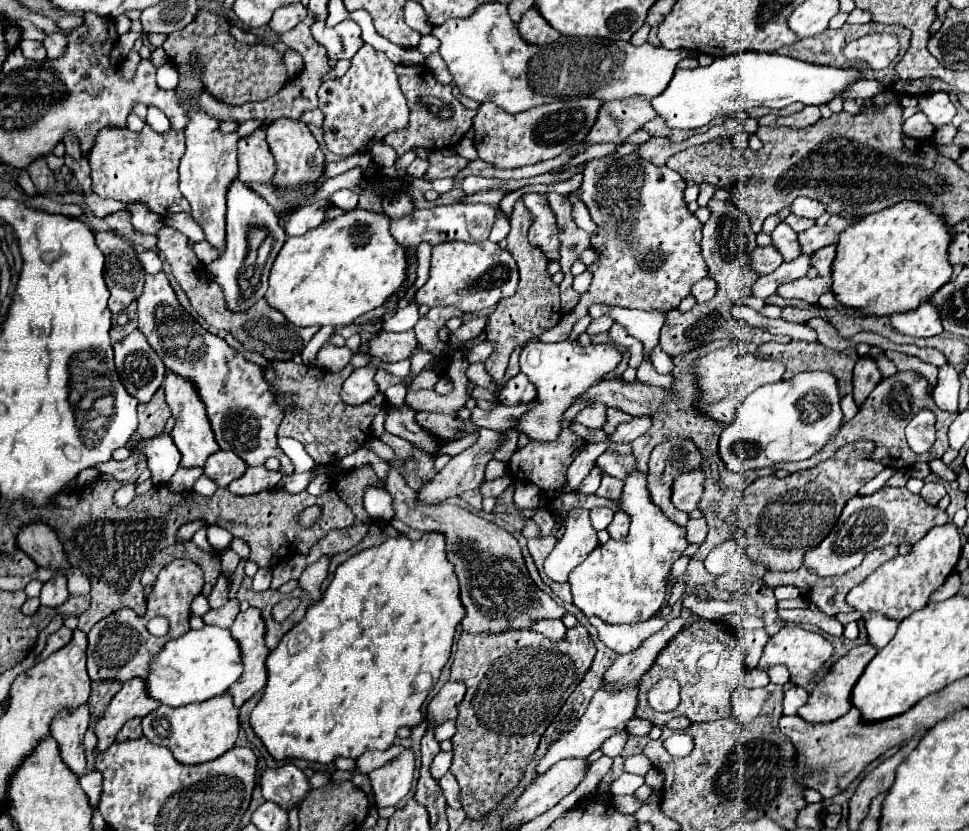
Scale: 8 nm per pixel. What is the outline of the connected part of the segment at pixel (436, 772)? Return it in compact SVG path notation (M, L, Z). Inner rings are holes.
M440 752L434 760L432 760L432 766L430 766L430 774L434 780L440 780L448 768L452 764L452 752Z

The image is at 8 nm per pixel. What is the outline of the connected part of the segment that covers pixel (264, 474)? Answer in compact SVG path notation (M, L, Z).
M256 466L256 468L248 468L242 478L236 478L234 482L230 482L228 490L238 496L258 494L262 490L274 488L280 482L280 478L282 478L280 472L270 472L264 466Z

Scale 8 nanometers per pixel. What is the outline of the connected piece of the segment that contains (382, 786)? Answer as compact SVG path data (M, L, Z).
M404 750L398 758L388 762L382 768L370 772L374 798L380 808L396 806L408 792L414 778L414 754Z

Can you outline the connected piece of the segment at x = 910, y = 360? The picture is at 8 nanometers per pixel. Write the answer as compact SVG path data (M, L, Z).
M886 352L886 356L896 364L898 370L914 370L914 372L926 376L930 380L932 388L936 386L936 374L938 374L936 366L932 366L932 364L928 364L916 356L906 356L902 352Z

